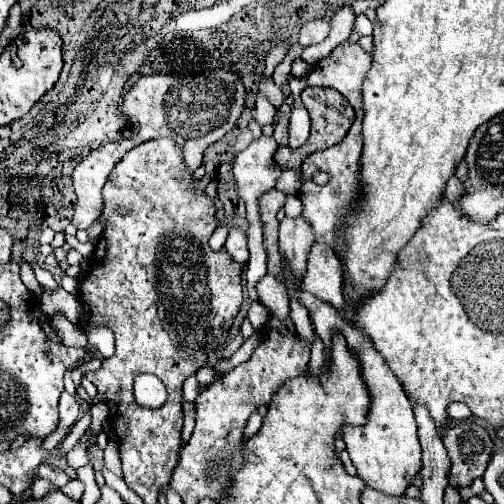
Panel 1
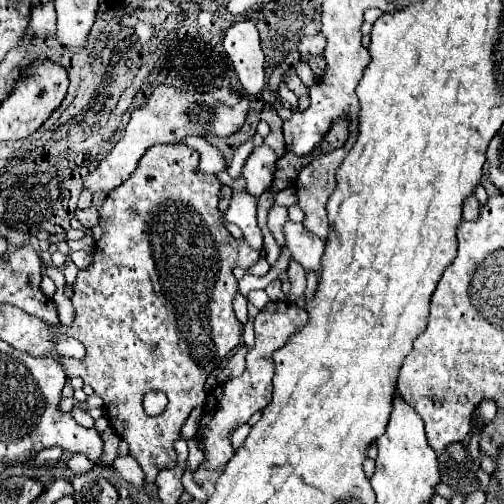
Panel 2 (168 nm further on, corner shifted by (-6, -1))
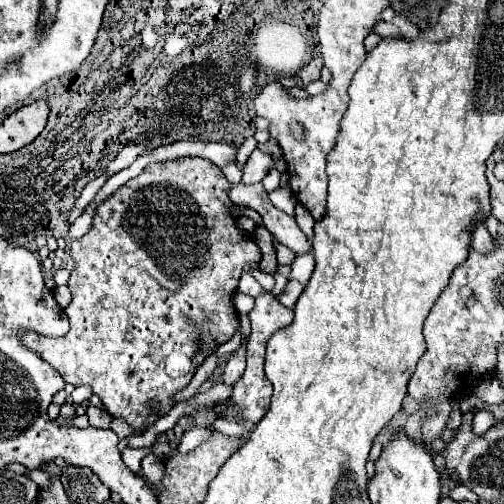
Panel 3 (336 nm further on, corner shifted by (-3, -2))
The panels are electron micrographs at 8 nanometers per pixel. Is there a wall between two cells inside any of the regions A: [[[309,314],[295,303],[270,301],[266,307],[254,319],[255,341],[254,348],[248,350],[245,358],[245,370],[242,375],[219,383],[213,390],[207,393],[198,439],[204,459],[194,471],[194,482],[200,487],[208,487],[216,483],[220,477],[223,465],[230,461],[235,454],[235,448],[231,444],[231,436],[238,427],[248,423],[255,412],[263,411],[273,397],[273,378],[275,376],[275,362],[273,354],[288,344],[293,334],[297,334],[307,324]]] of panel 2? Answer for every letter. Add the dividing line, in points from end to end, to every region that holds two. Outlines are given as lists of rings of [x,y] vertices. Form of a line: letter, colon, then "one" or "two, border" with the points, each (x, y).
A: one

